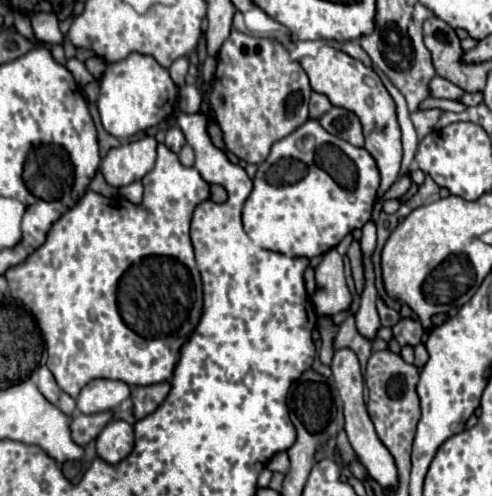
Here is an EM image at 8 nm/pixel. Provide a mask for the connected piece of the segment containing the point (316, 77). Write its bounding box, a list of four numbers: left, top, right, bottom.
[300,45,402,199]

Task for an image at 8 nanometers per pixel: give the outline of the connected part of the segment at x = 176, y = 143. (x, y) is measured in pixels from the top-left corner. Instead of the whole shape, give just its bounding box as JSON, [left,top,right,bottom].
[164,127,186,153]

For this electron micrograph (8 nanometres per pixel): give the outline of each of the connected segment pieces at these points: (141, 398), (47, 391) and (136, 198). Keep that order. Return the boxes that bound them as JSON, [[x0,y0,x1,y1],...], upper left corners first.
[[132,383,170,419],[38,367,60,405],[118,181,142,205]]

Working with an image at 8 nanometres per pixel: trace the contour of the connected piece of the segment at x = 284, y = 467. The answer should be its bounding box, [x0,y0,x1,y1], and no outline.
[268,452,290,474]

